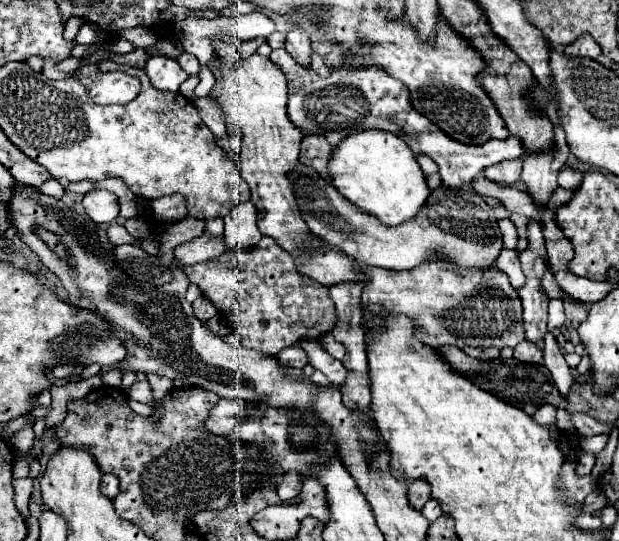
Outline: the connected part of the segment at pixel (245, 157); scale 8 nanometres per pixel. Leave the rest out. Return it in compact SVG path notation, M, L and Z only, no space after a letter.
M257 53L243 61L235 71L225 63L225 59L219 61L223 79L217 68L217 59L212 58L207 63L216 78L212 94L222 107L227 131L243 135L243 149L239 155L241 177L251 189L251 203L259 213L259 231L275 239L277 245L293 257L301 275L315 279L325 287L367 281L367 275L363 271L357 271L355 263L351 263L351 259L343 251L321 243L319 237L309 231L297 207L295 191L291 187L293 183L287 175L293 173L297 167L303 133L287 117L287 79L279 75L279 69L267 57L261 57Z

